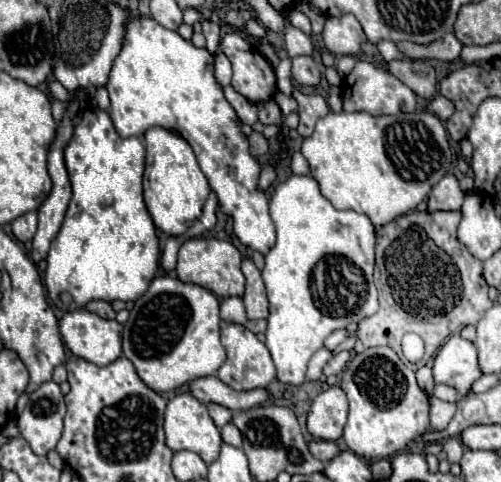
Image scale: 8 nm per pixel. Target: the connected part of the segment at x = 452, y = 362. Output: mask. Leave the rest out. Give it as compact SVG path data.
M450 335L434 359L436 385L450 385L460 395L468 395L472 383L482 377L478 367L478 347L460 335Z

